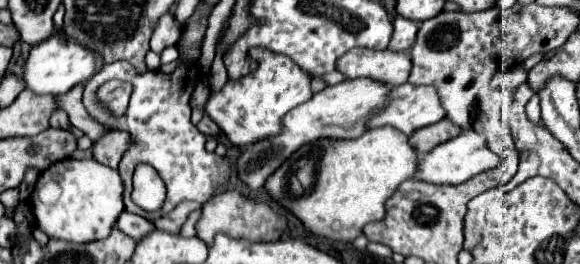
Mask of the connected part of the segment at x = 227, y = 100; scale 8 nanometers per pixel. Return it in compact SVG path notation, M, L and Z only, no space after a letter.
M252 48L252 54L258 56L258 70L238 82L226 82L226 88L222 88L218 94L210 94L206 102L210 118L224 130L234 146L252 146L260 140L278 136L282 132L284 116L292 108L308 102L314 96L310 76L300 70L290 58L256 48Z

